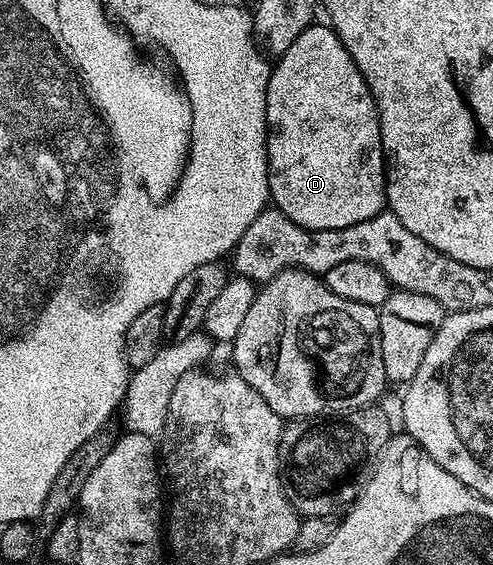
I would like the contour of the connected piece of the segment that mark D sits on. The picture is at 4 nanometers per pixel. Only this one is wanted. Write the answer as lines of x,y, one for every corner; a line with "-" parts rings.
312,23
293,41
293,46
285,50
274,61
271,76
267,79
267,190
269,200
280,212
285,213
297,226
317,230
337,230
345,226
357,226
357,222
365,222
378,212
384,211
387,203
387,173
383,154
383,139
379,129
379,111
375,109
375,99
361,74
357,70
357,62
345,50
341,38
326,23

